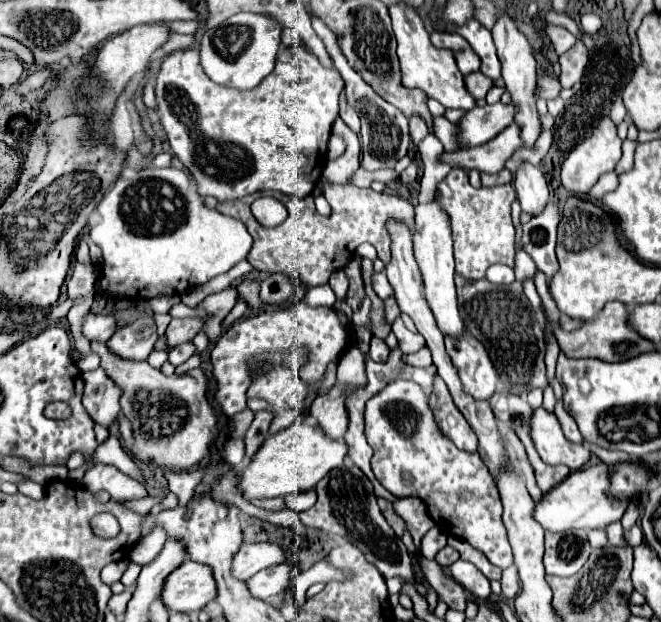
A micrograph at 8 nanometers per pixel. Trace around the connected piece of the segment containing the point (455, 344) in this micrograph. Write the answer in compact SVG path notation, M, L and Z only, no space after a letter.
M467 330L459 338L445 336L445 346L459 370L465 392L477 400L489 400L499 386L499 374L485 346Z

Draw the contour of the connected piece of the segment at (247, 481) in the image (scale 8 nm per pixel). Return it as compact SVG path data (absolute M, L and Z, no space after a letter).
M295 422L293 426L265 440L265 444L253 456L253 460L243 468L239 486L245 498L249 500L277 498L277 496L285 498L287 494L293 494L293 492L311 490L329 470L343 464L347 452L349 452L349 446L345 444L345 440L341 442L331 440L319 426L307 426L307 424Z

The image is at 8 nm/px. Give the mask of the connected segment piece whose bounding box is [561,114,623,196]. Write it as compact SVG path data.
M603 114L599 118L599 122L593 128L593 134L589 138L585 138L581 144L577 144L571 154L565 158L563 166L561 166L561 182L565 186L565 190L577 194L577 196L587 196L589 190L597 184L597 180L605 174L605 172L613 172L617 162L621 160L621 138L617 136L617 126L613 124L613 120L609 118L609 114Z

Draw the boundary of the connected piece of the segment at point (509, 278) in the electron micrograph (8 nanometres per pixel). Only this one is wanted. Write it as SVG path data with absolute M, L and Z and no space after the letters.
M497 264L497 266L491 266L487 270L487 278L493 284L511 284L515 280L515 274L513 274L513 268L503 266L503 264Z

